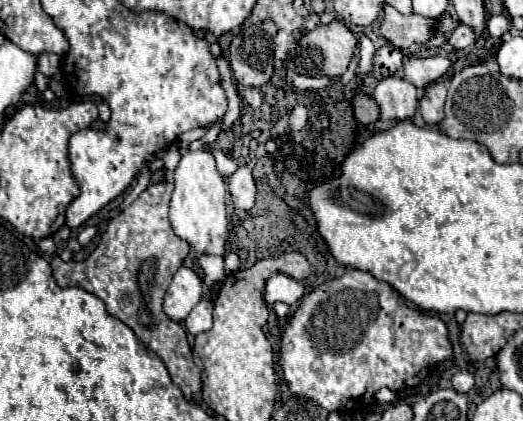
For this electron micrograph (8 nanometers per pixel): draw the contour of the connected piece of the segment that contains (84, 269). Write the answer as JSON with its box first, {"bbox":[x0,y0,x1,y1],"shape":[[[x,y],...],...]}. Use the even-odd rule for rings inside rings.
{"bbox":[50,181,202,401],"shape":[[[160,181],[150,185],[128,209],[124,209],[108,223],[106,233],[102,233],[98,247],[88,259],[62,261],[56,255],[52,257],[50,265],[60,287],[82,287],[88,293],[100,297],[106,305],[106,311],[126,323],[134,335],[164,361],[174,385],[188,401],[192,401],[194,395],[202,389],[202,371],[192,359],[192,349],[186,341],[184,327],[162,311],[162,301],[172,275],[182,267],[190,253],[188,241],[178,239],[170,227],[170,195],[170,183]]]}

